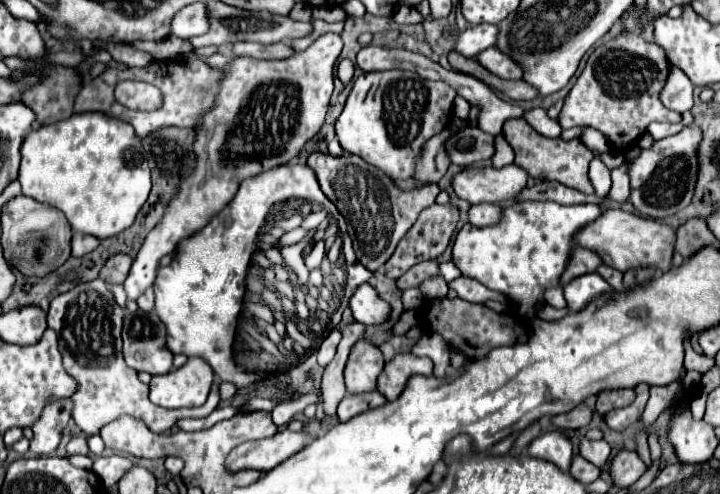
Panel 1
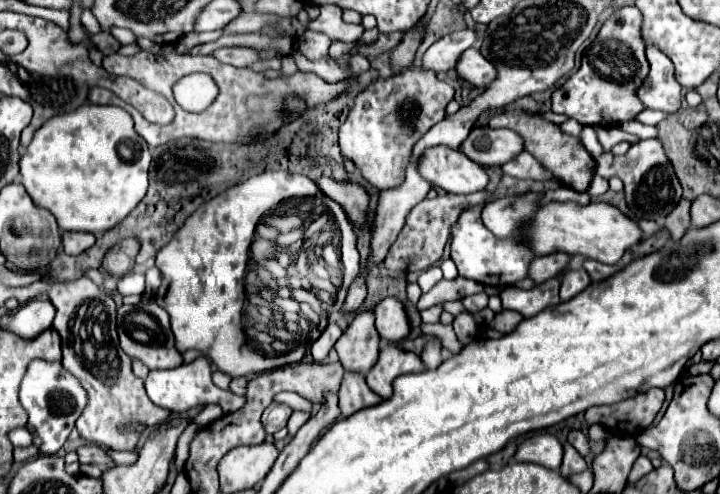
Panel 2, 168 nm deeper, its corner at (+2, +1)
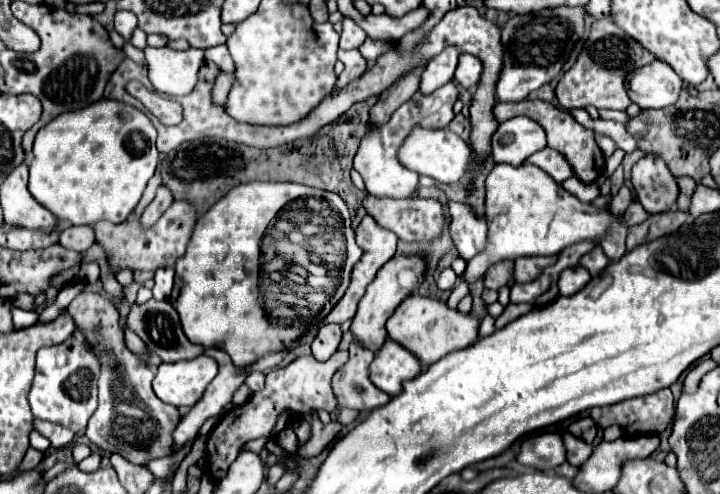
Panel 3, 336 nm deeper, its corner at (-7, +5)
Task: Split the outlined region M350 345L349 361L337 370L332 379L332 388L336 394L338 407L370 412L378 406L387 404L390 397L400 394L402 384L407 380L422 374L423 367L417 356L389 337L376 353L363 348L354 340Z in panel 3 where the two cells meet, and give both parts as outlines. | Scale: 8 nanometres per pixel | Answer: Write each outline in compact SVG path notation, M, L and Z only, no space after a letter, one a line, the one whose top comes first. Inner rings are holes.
M388 337L371 362L370 380L389 397L397 396L402 391L402 384L422 374L422 369L415 354Z
M354 340L350 345L349 361L333 376L333 392L336 394L338 407L370 412L387 404L390 397L370 380L369 367L375 353Z

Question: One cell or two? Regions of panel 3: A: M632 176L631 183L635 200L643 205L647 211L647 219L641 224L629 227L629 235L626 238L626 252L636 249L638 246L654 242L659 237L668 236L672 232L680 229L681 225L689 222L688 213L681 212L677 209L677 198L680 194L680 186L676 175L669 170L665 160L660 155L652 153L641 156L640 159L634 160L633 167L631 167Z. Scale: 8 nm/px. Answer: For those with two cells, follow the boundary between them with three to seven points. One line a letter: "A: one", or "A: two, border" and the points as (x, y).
A: two, border (676, 209), (662, 212), (648, 215)

